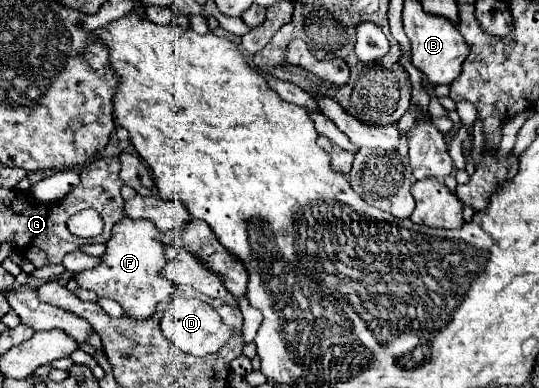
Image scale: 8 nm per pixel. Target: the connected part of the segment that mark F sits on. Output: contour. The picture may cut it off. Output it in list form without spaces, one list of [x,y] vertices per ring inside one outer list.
[[[122,218],[112,228],[112,238],[108,240],[108,250],[102,256],[104,262],[92,270],[78,272],[76,282],[96,292],[98,296],[116,300],[128,316],[134,318],[150,318],[156,310],[158,302],[164,302],[172,294],[172,282],[164,280],[158,270],[166,264],[164,244],[160,240],[160,232],[150,220],[132,220]]]

